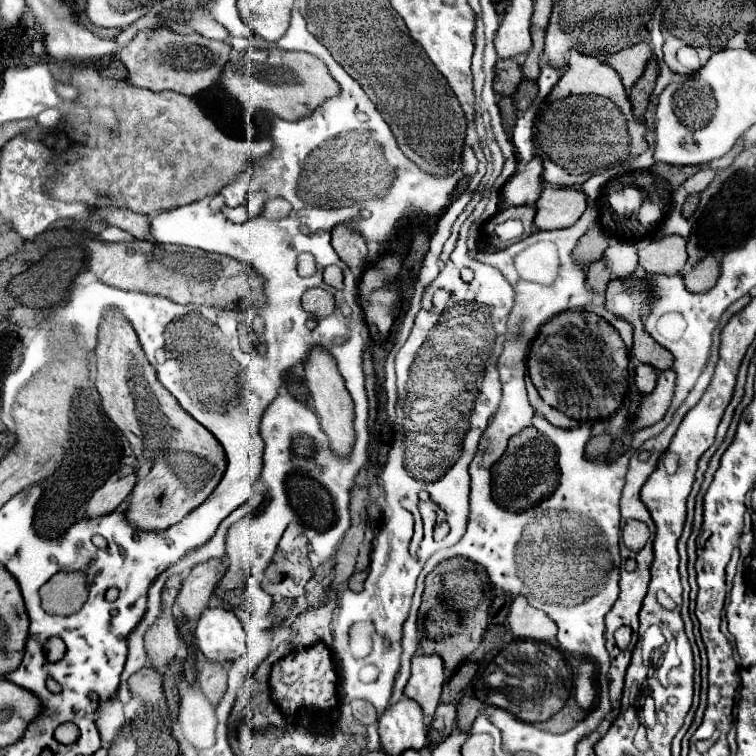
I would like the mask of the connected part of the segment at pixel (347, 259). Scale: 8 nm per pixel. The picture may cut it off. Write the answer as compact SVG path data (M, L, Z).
M336 227L336 231L332 231L332 247L356 275L362 275L358 269L362 269L368 259L368 245L360 233L350 231L348 227Z

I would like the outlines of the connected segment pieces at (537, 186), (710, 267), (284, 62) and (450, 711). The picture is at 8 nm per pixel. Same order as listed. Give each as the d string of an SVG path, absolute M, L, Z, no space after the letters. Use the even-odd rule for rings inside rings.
M538 155L520 167L502 189L506 205L534 205L542 193L542 171L544 167Z
M704 257L702 261L698 261L698 263L684 275L684 281L686 281L688 291L704 293L704 291L708 291L708 289L716 283L718 275L720 275L720 263L718 263L718 259L714 259L714 257Z
M250 49L244 55L232 59L224 67L220 85L228 95L240 99L240 103L274 113L286 121L298 121L316 111L324 101L340 93L338 83L332 79L328 67L310 53L280 51L280 49Z
M440 703L436 709L436 717L442 717L444 721L444 735L450 733L456 725L456 705L454 703Z

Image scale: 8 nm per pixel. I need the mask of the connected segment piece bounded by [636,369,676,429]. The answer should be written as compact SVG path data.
M672 369L662 371L658 377L656 389L642 401L642 405L638 409L638 419L636 419L638 429L650 427L664 417L664 413L668 411L668 407L672 403L674 387L676 387L676 373Z

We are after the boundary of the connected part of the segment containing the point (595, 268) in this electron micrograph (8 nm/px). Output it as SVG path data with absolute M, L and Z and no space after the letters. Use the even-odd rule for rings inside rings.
M606 259L594 261L594 263L588 267L588 273L586 273L586 275L588 275L588 285L590 285L596 293L604 293L608 281L612 279L610 269L608 269L608 265L606 265Z

